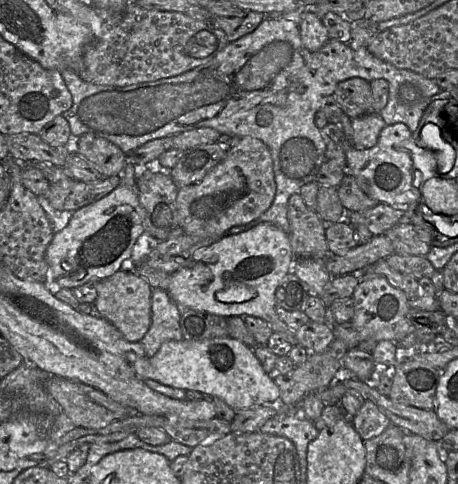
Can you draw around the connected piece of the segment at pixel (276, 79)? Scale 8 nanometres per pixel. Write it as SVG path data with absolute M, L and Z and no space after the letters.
M265 18L251 33L229 42L207 63L174 77L120 87L87 82L68 69L62 69L61 75L72 96L71 107L62 114L69 123L71 135L78 138L86 133L94 134L112 142L126 155L148 141L201 127L214 128L220 134L238 138L250 136L263 141L272 156L276 193L270 208L256 219L257 225L272 223L287 234L290 232L290 196L299 193L304 185L316 182L320 168L327 161L327 146L321 129L316 126L315 116L324 99L334 94L340 82L351 78L362 78L368 82L386 80L389 84L388 102L379 114L386 125L404 123L411 132L417 129L432 98L442 91L434 79L399 69L374 56L367 47L354 50L348 44L330 38L320 50L311 52L302 44L298 25L285 19L271 18Z

